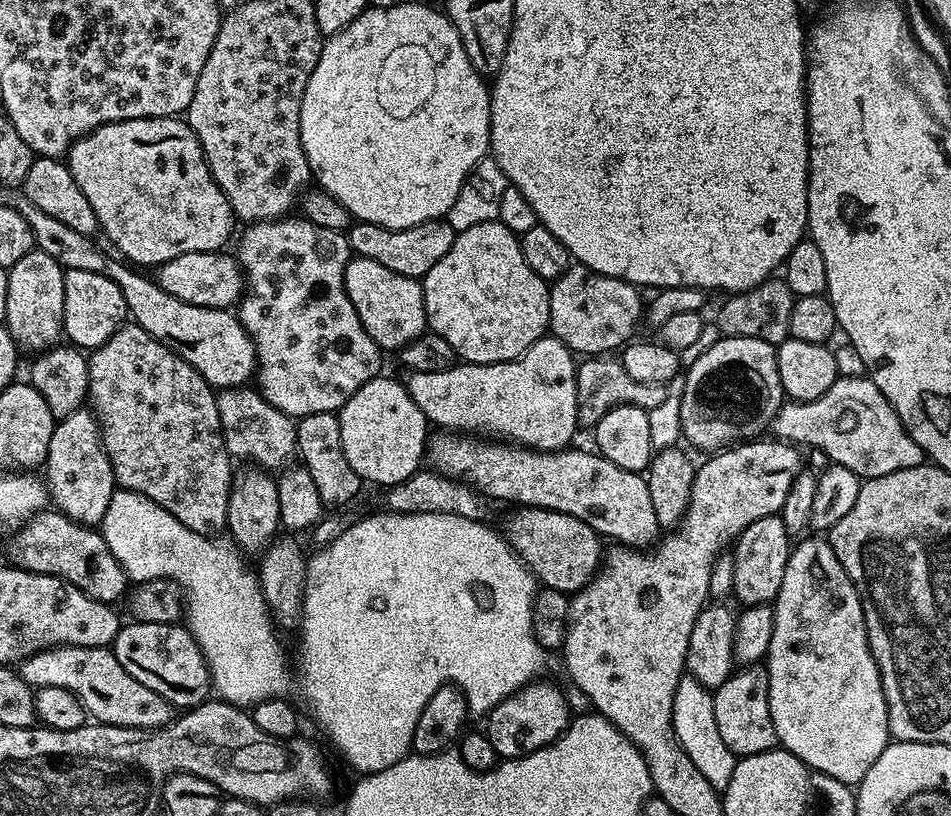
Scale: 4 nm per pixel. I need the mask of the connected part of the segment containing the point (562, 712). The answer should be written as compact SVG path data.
M536 683L525 684L487 713L486 735L494 746L497 757L529 756L534 750L553 744L562 733L568 731L570 715L568 716L568 704L564 701L563 694L552 684Z

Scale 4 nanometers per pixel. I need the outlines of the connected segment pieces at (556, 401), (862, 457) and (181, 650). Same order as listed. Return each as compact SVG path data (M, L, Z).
M545 334L538 342L527 348L518 360L507 360L501 364L457 363L437 372L408 372L406 387L410 398L414 398L418 410L424 412L429 425L440 430L468 432L489 428L500 438L507 438L525 448L537 452L559 452L573 443L572 435L578 432L576 423L576 369L577 357L558 337Z
M864 376L839 377L817 400L785 402L772 420L771 431L785 442L808 443L825 452L831 463L854 470L854 474L864 480L894 474L894 470L906 470L926 460L922 446L910 438L894 406L890 406L882 390Z
M128 622L110 645L118 662L126 666L126 674L138 678L142 686L150 686L154 694L162 694L173 709L187 710L209 699L212 679L208 663L198 642L183 623L155 624L154 622Z

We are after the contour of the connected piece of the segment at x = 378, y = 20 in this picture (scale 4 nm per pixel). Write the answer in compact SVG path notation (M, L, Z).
M400 2L385 8L367 7L350 26L338 30L321 43L320 57L306 82L306 90L302 94L302 110L300 111L300 137L304 153L308 159L308 171L317 180L319 187L329 192L342 206L346 206L349 217L365 224L377 224L390 230L402 230L410 226L418 226L422 222L430 222L444 218L453 206L463 182L472 169L490 152L490 102L492 93L485 77L470 62L466 50L462 46L462 38L443 11L431 8L428 4L404 4Z

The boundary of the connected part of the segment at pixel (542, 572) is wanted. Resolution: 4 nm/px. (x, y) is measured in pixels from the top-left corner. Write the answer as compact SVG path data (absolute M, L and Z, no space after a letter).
M520 506L509 514L502 535L543 587L565 594L575 594L586 587L602 562L601 537L570 514Z

